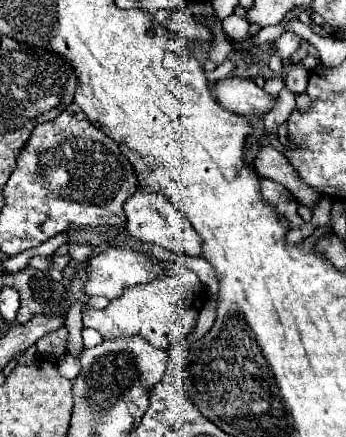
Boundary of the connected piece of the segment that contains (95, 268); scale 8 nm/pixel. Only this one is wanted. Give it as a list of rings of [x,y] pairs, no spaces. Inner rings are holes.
[[[108,247],[104,253],[90,257],[88,261],[88,283],[84,283],[84,293],[88,297],[102,295],[106,299],[116,299],[132,285],[148,283],[156,277],[154,267],[148,265],[150,257],[130,249]]]

